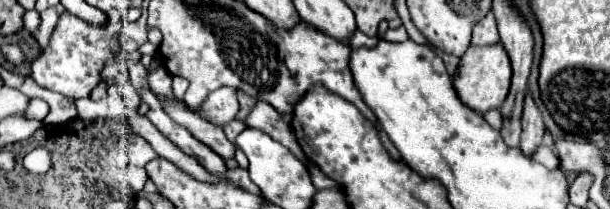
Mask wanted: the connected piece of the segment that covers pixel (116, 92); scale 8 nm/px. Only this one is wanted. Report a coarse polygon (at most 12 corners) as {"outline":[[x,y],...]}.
{"outline":[[125,55],[109,61],[101,101],[77,99],[85,121],[129,125],[153,151],[203,183],[221,179],[163,137],[145,115],[133,89]]}

